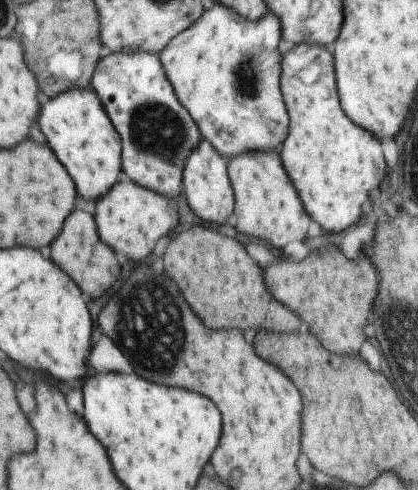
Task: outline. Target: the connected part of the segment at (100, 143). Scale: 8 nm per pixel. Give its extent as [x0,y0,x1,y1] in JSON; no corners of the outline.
[39,88,124,201]

